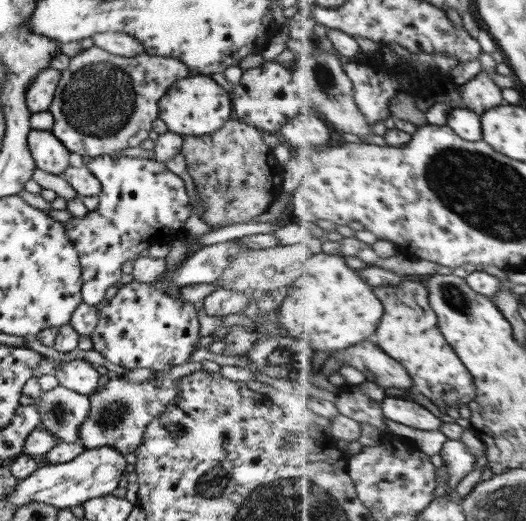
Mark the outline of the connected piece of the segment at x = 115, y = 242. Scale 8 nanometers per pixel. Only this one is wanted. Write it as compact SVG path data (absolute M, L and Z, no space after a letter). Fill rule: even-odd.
M100 155L91 157L86 166L101 186L97 194L97 207L93 211L87 211L84 217L74 216L68 223L62 223L62 226L78 255L82 279L81 302L88 306L99 306L118 287L120 266L124 262L136 260L138 253L152 244L168 244L179 238L179 232L184 229L186 219L190 216L191 204L183 181L169 172L163 162L140 157Z

